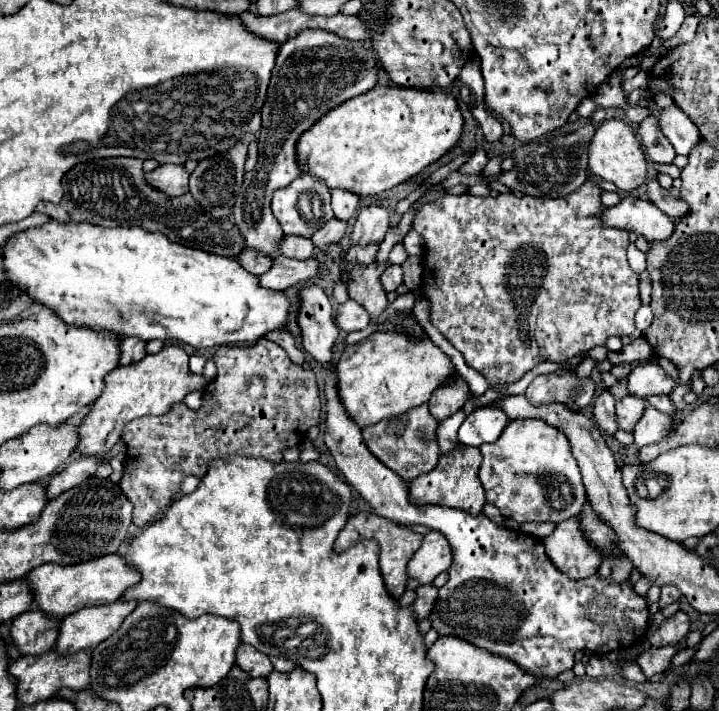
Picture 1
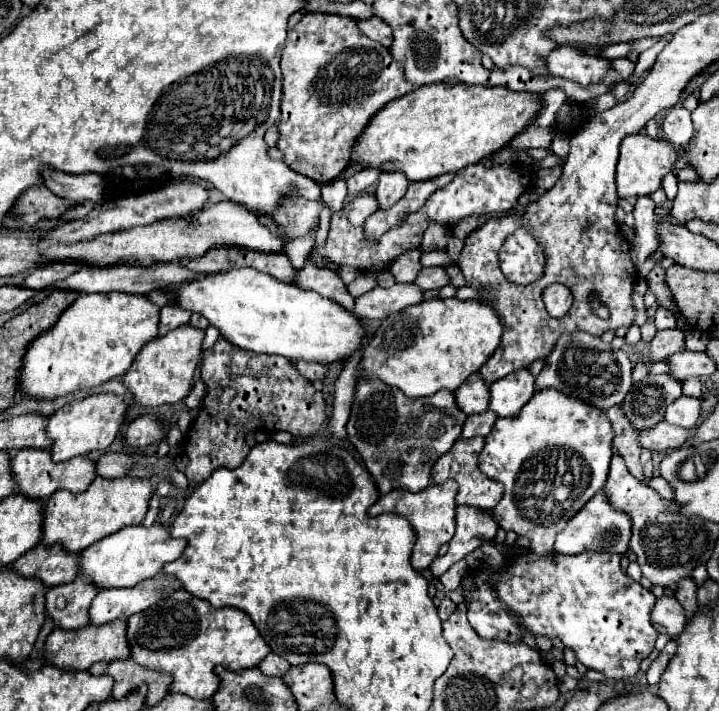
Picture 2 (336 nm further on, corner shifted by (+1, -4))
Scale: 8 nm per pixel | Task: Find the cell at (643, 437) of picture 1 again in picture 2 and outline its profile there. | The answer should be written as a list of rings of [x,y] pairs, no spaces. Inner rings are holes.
[[[680,396],[676,402],[672,402],[666,408],[664,420],[674,424],[674,426],[692,430],[696,426],[696,422],[698,422],[698,416],[700,416],[700,398]]]

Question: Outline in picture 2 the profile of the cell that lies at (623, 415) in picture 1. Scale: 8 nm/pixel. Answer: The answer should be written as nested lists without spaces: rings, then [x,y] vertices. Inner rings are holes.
[[[660,422],[654,428],[640,432],[642,448],[658,450],[658,452],[680,448],[688,438],[690,438],[690,430],[682,430],[680,426],[670,426],[668,422]]]

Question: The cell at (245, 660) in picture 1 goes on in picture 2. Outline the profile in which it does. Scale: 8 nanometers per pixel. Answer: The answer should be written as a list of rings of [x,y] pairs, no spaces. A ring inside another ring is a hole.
[[[270,652],[258,666],[266,676],[284,676],[286,670],[290,670],[290,662],[284,660],[282,656]]]

